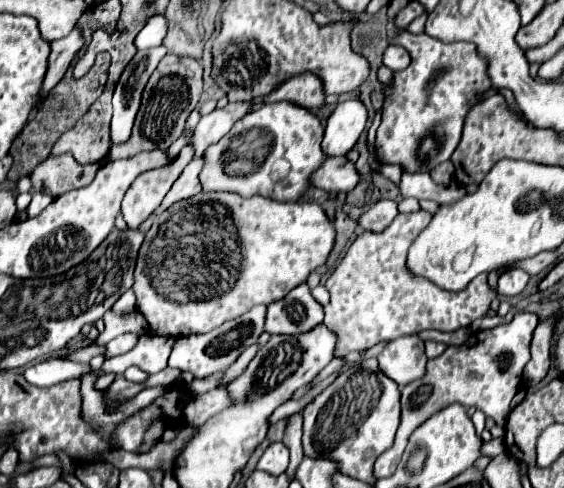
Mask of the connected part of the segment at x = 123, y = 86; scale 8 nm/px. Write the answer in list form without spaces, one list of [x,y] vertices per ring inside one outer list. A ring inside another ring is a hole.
[[[163,45],[147,51],[137,51],[137,55],[125,67],[113,95],[113,119],[111,119],[113,143],[123,143],[129,139],[141,103],[141,91],[165,53],[167,49]]]

